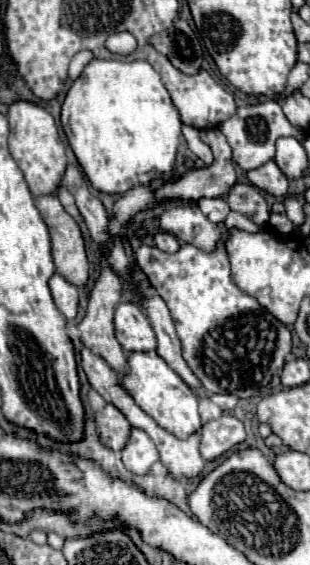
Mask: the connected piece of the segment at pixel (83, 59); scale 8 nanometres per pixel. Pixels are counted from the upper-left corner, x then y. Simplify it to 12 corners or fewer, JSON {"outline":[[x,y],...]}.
{"outline":[[82,50],[72,58],[68,76],[72,80],[80,76],[94,54]]}

